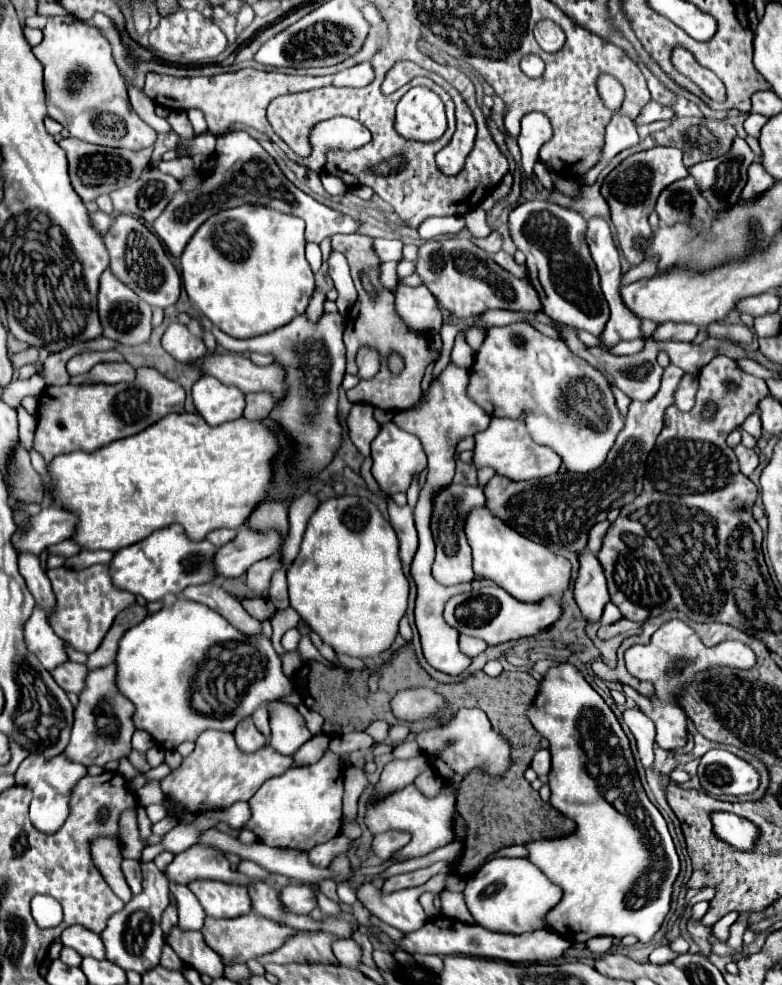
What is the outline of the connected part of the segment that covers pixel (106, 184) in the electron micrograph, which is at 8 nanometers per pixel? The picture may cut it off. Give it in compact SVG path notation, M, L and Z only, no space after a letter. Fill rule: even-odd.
M63 138L59 142L59 146L67 152L71 184L83 202L91 202L101 194L111 194L113 190L135 182L141 176L143 168L149 164L151 152L153 152L153 148L131 152L125 148L95 146L95 144L87 144L83 140L77 140L77 138Z

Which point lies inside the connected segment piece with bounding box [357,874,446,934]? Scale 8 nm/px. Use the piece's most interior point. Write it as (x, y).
(401, 909)

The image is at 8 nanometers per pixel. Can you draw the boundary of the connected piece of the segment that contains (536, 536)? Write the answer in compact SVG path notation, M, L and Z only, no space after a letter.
M667 366L663 372L663 382L659 392L649 402L633 400L629 404L629 412L625 416L625 428L619 432L615 446L611 448L605 464L589 474L553 474L539 480L511 482L507 478L493 476L485 486L485 508L497 516L501 522L517 530L519 534L547 546L559 550L581 552L587 546L587 534L597 524L607 520L609 510L623 508L631 504L643 490L645 462L649 452L655 446L659 432L663 430L663 414L675 402L673 394L677 392L679 380L685 372L677 366Z

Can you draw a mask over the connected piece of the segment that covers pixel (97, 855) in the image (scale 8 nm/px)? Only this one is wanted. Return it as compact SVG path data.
M97 838L91 846L91 852L93 852L93 862L95 866L101 870L101 874L105 876L105 880L109 882L111 890L123 900L123 902L129 902L131 900L131 888L121 872L121 862L123 862L123 856L121 856L121 848L119 848L119 842L113 840L113 838Z

